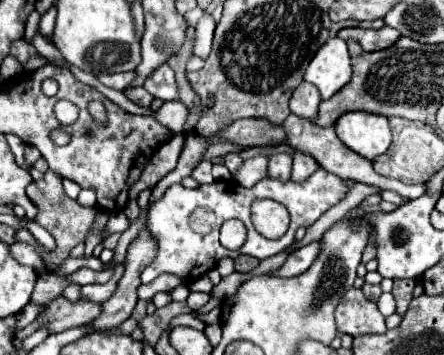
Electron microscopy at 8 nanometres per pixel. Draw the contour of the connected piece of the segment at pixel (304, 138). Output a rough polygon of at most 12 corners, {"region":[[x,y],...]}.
{"region":[[288,115],[290,147],[314,155],[322,169],[394,191],[410,200],[426,185],[378,175],[352,153],[334,127],[322,129]]}

